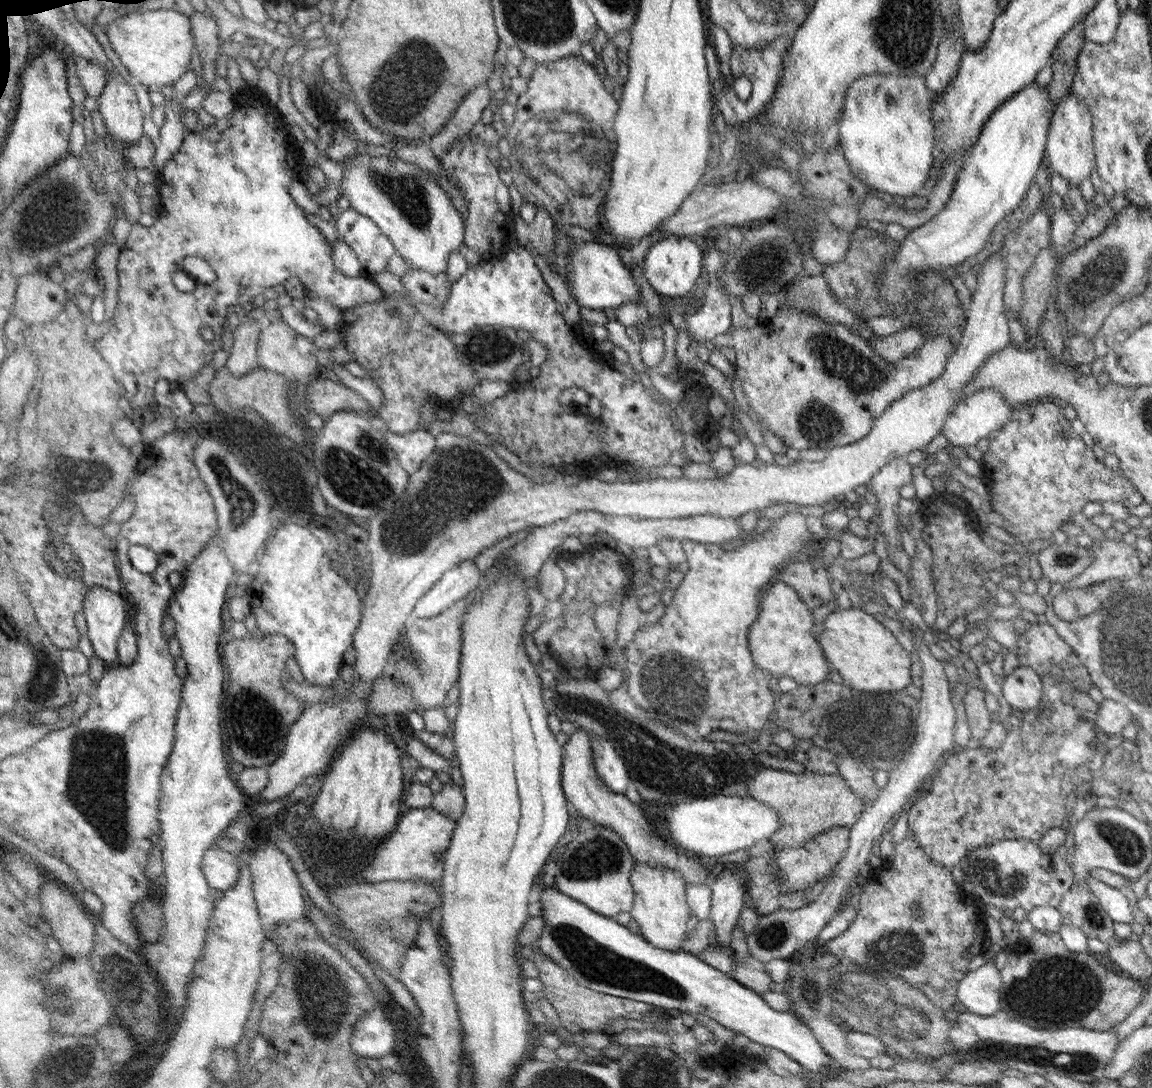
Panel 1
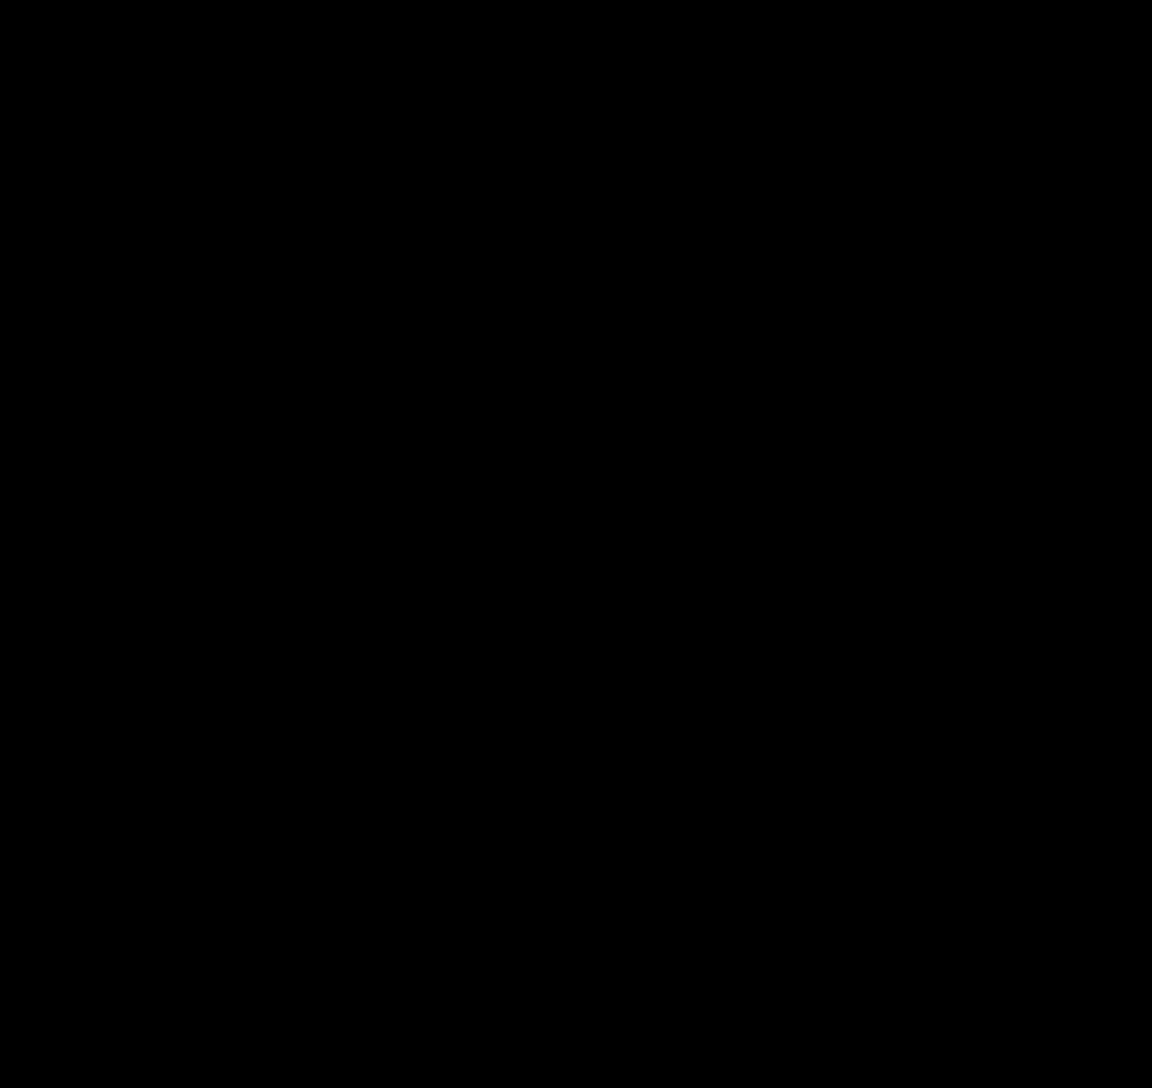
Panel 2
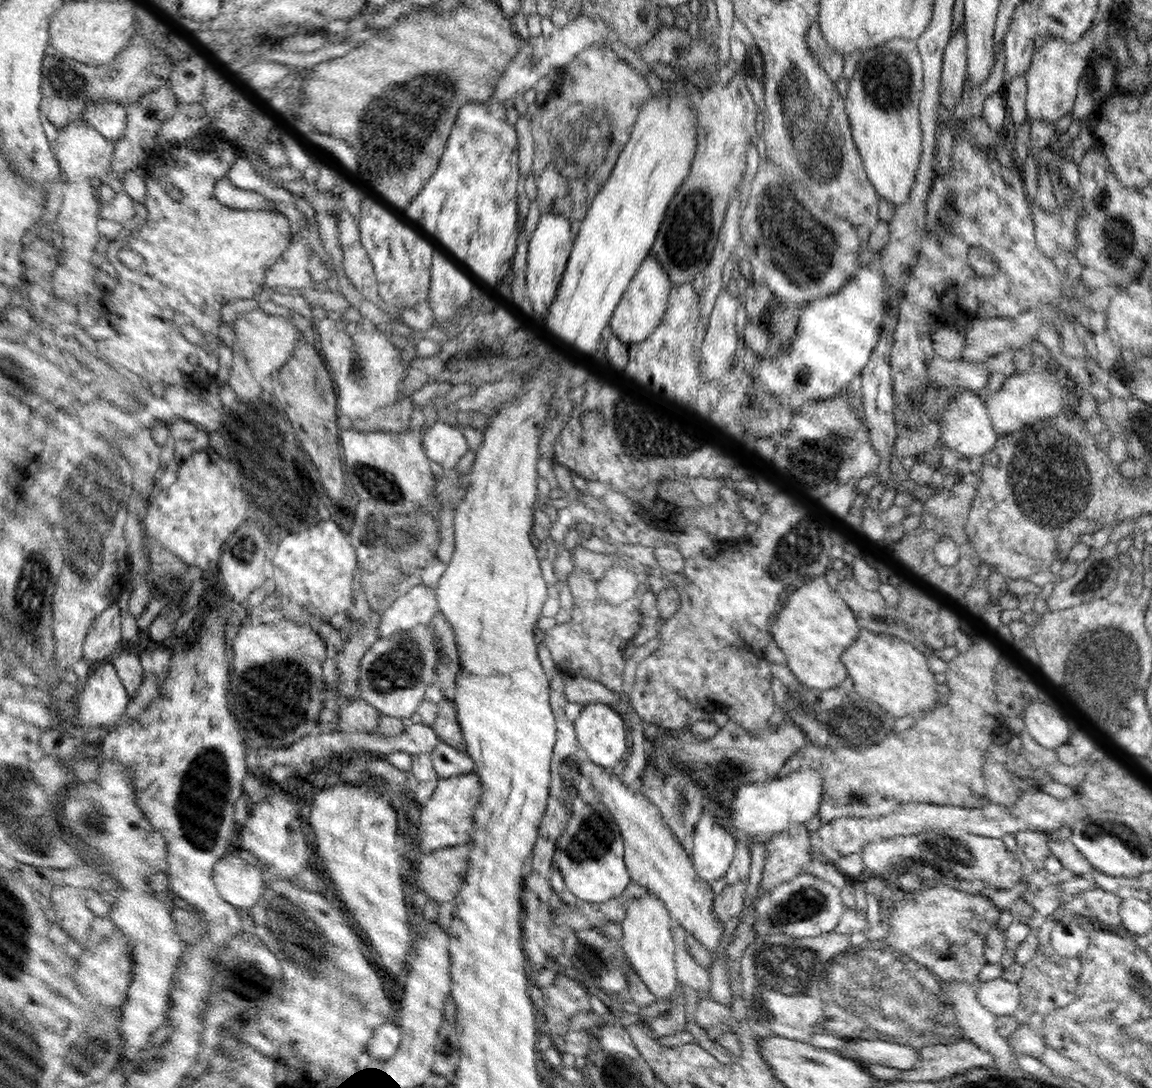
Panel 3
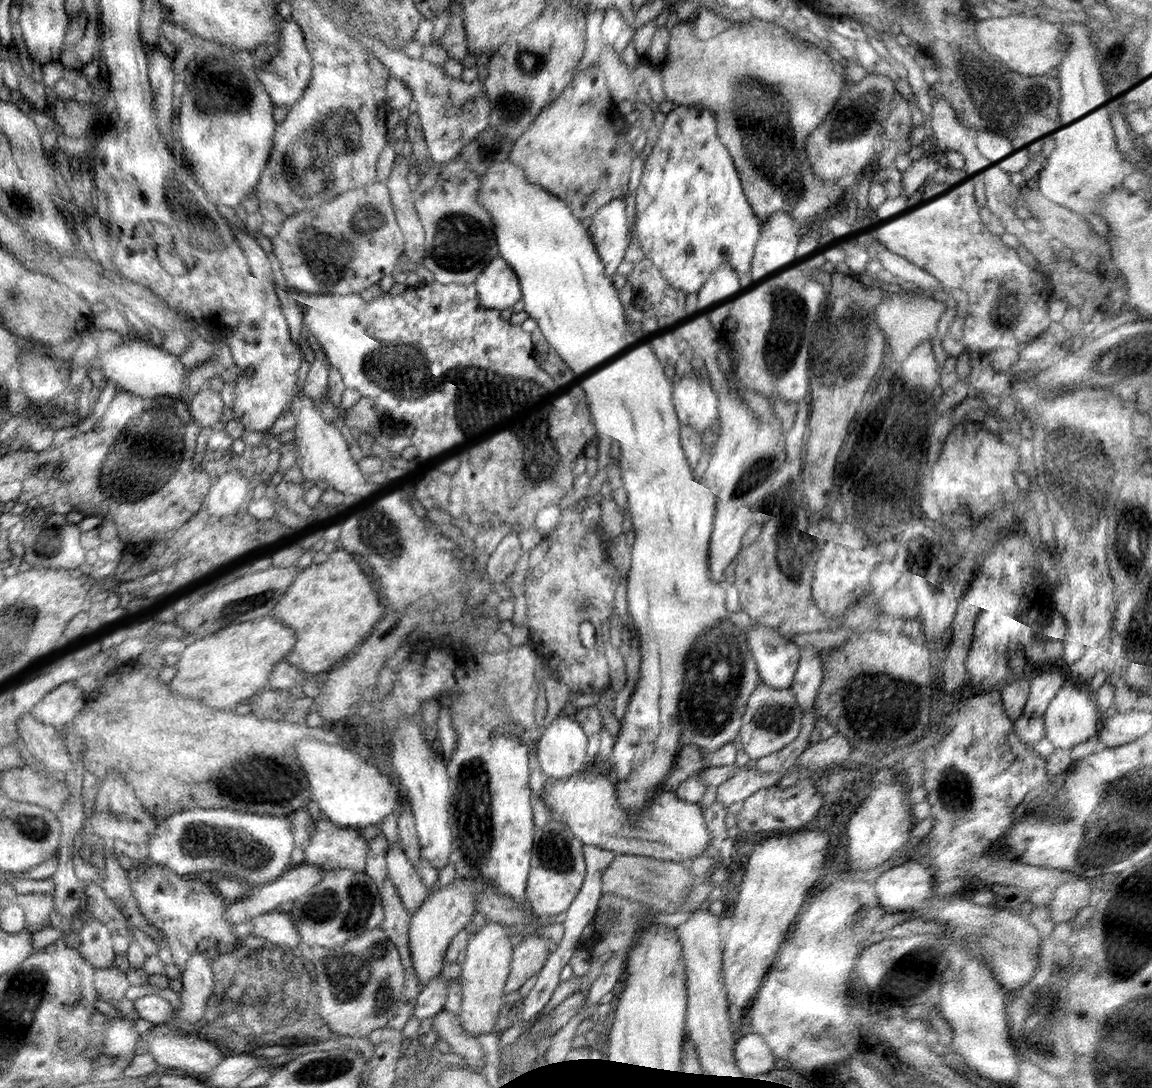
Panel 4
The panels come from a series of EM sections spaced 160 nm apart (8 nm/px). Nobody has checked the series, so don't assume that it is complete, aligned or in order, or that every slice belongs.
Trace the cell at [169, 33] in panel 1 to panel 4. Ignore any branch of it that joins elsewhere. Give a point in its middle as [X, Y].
[1028, 45]

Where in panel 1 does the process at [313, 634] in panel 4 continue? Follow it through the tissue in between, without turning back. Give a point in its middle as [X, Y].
[781, 644]

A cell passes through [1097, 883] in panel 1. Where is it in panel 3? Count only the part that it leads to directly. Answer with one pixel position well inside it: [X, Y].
[1136, 918]

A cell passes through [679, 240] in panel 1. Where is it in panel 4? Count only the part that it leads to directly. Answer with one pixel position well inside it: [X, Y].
[498, 287]

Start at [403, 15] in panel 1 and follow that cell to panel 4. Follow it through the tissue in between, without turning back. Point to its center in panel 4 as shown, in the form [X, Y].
[766, 85]

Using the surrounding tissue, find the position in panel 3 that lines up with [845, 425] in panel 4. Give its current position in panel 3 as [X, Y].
[309, 453]

